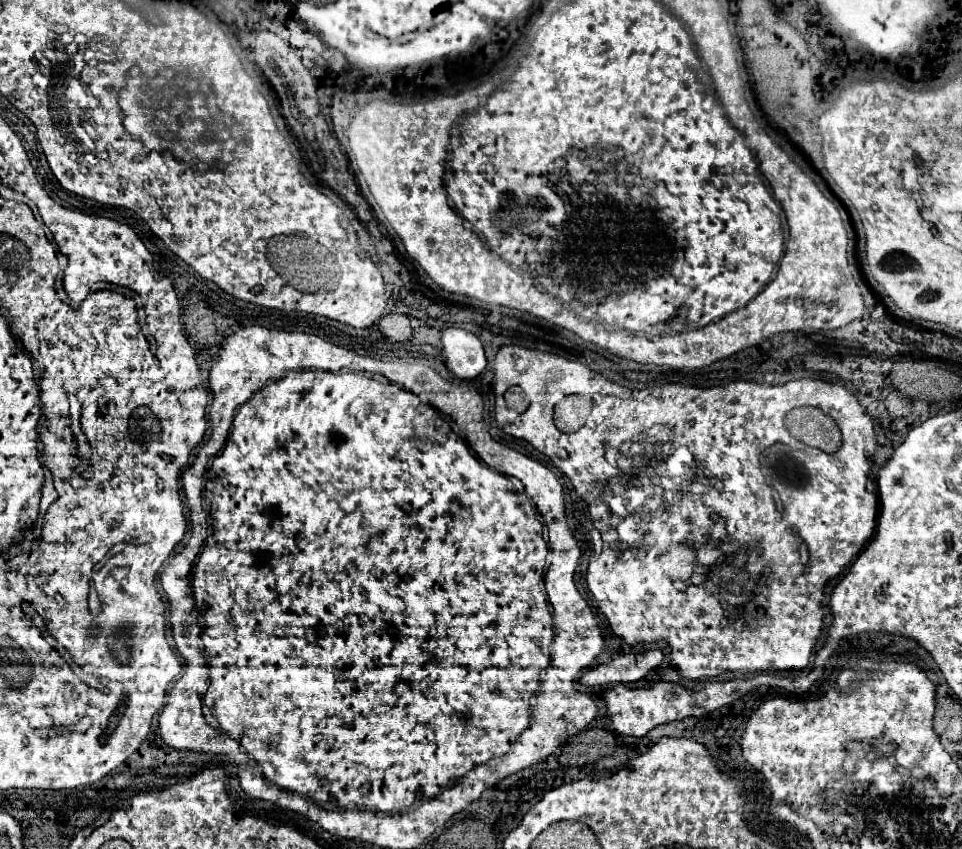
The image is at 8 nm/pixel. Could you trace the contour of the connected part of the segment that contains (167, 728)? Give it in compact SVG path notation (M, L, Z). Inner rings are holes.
M205 690L197 692L197 700L193 698L195 694L181 692L177 694L161 712L159 716L159 734L163 742L175 750L193 750L193 752L205 752L205 754L221 754L221 734L219 730L211 728L203 714L201 714L201 694Z

